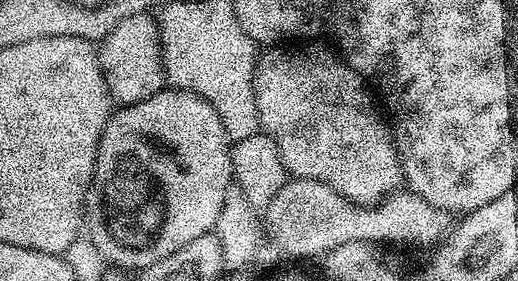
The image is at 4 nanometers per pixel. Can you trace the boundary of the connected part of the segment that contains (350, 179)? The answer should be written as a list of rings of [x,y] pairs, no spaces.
[[[324,43],[301,44],[304,46],[293,53],[284,49],[288,47],[268,47],[257,56],[252,82],[260,129],[274,139],[282,163],[293,178],[305,177],[311,181],[320,181],[355,205],[376,205],[391,193],[397,192],[404,181],[392,130],[364,78],[358,76],[327,44],[320,44]]]

